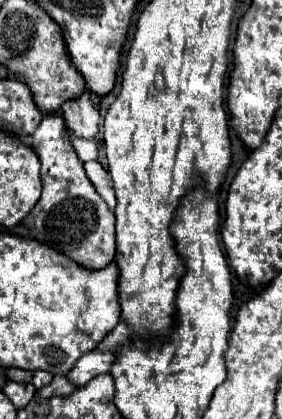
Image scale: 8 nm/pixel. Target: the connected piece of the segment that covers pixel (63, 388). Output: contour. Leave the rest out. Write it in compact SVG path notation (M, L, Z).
M55 376L53 382L45 388L41 388L37 392L37 398L53 398L53 396L63 396L63 394L71 394L75 390L75 386L71 382L67 382L65 376Z

